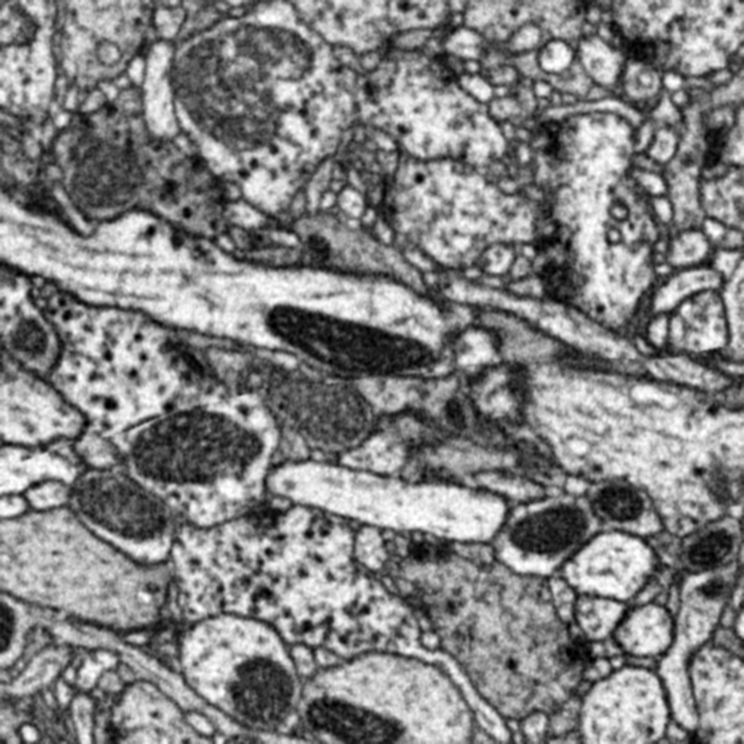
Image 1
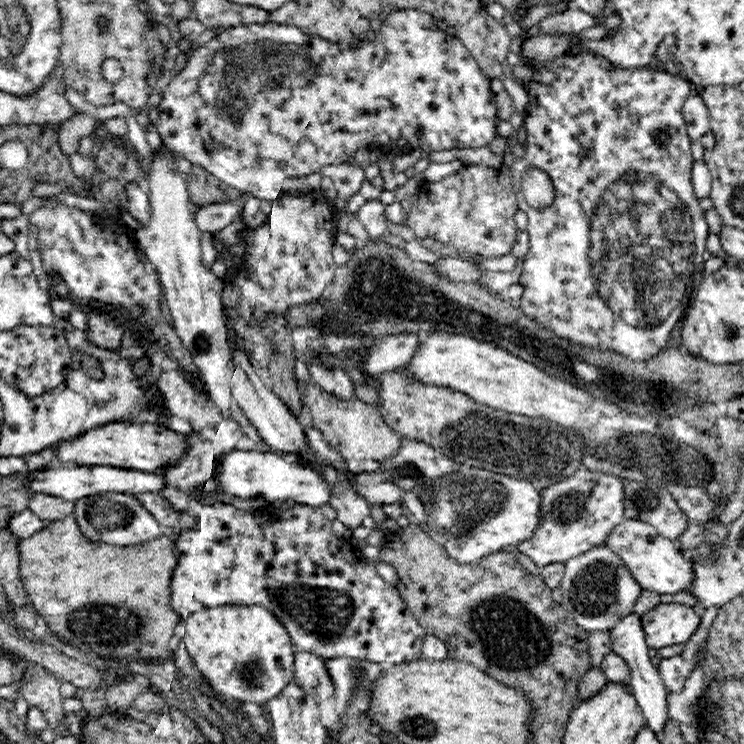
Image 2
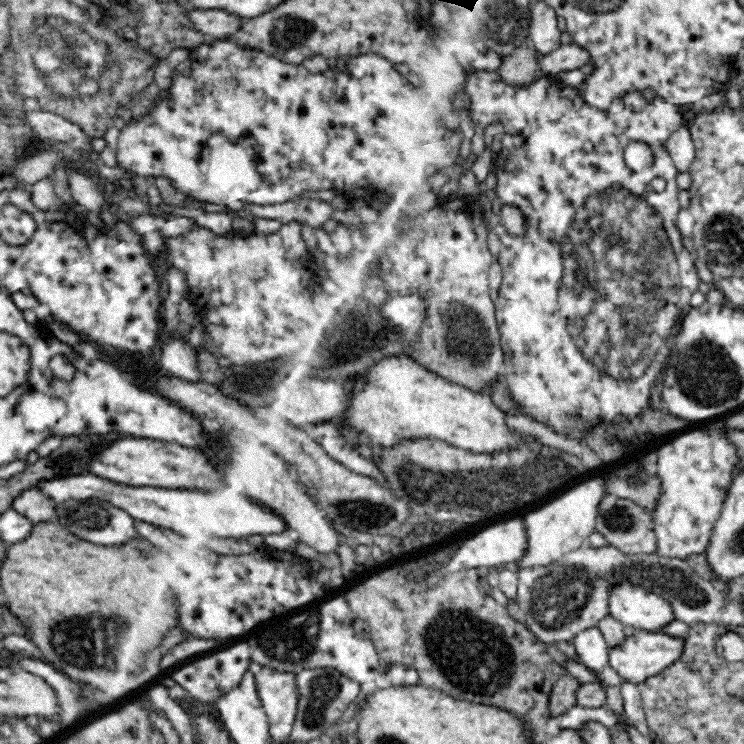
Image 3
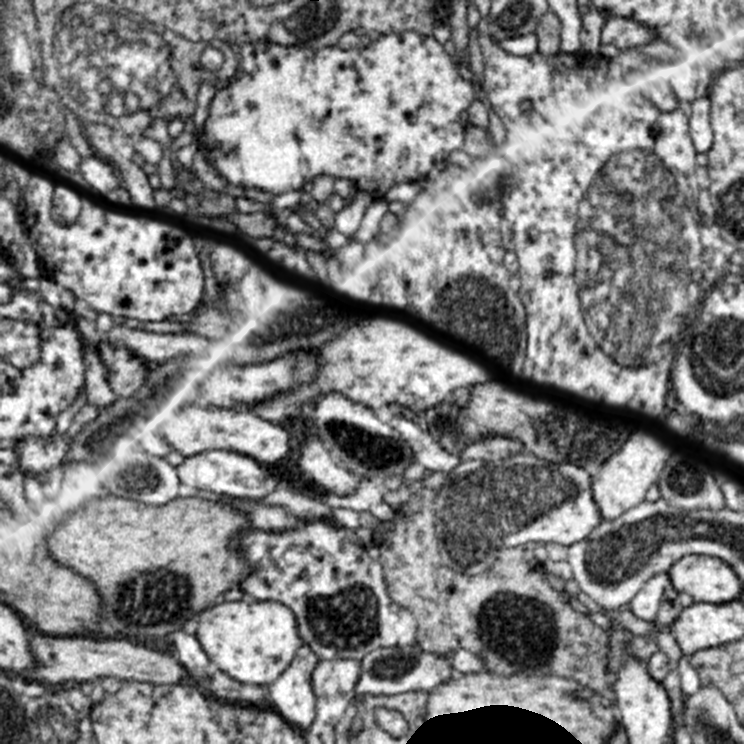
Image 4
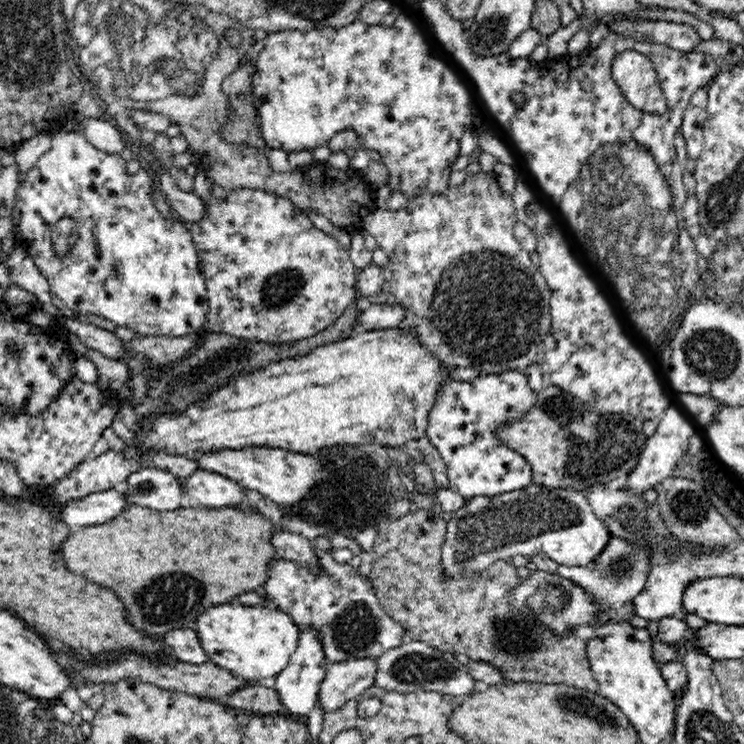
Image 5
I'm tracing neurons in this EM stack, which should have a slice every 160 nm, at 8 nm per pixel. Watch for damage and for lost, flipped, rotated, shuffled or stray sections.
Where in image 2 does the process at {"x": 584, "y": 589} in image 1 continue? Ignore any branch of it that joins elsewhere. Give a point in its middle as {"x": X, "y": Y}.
{"x": 655, "y": 562}

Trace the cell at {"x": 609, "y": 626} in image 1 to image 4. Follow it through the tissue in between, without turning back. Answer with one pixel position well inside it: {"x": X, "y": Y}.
{"x": 613, "y": 564}

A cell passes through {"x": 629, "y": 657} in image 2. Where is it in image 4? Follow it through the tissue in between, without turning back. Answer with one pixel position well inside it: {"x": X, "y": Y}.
{"x": 645, "y": 606}

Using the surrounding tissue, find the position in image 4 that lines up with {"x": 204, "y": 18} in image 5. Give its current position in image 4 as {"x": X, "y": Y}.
{"x": 187, "y": 40}

